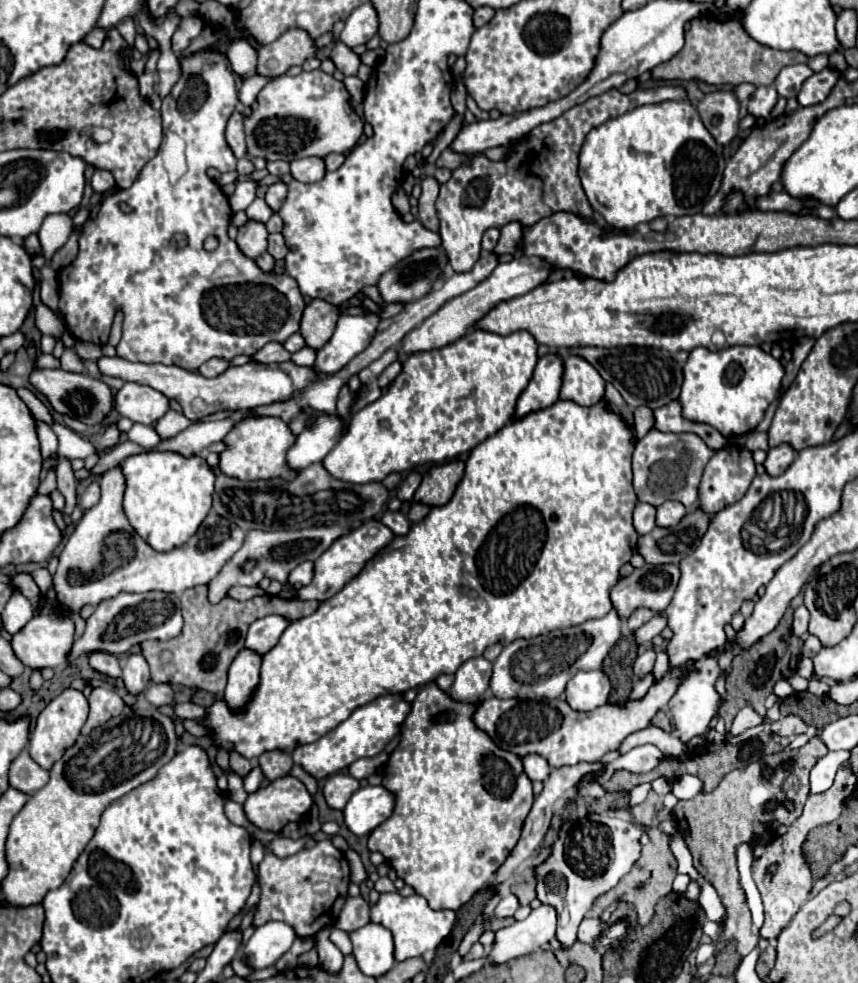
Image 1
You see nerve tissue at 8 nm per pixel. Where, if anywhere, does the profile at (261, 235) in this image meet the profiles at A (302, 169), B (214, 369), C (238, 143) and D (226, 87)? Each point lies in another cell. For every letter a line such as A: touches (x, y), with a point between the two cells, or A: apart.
A: apart
B: apart
C: apart
D: touches (242, 251)

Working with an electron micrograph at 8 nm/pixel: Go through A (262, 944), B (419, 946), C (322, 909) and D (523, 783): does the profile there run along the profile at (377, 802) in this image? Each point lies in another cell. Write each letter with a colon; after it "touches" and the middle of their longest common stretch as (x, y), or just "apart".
A: apart
B: apart
C: apart
D: touches (392, 810)

